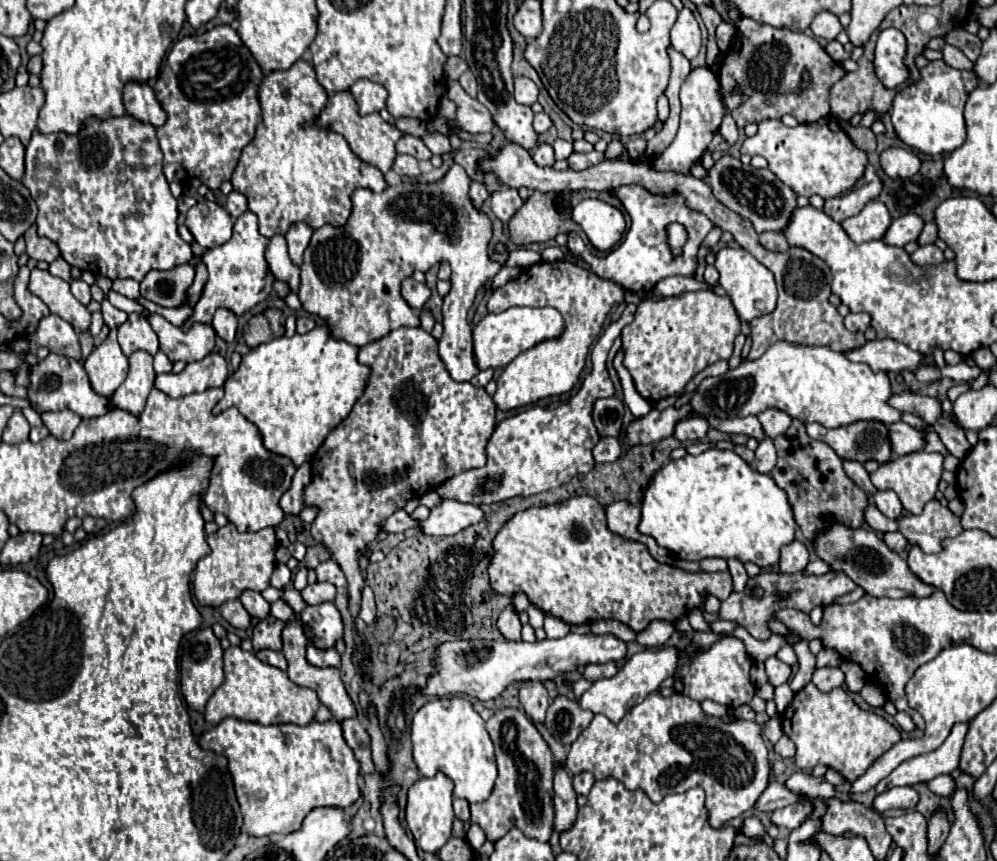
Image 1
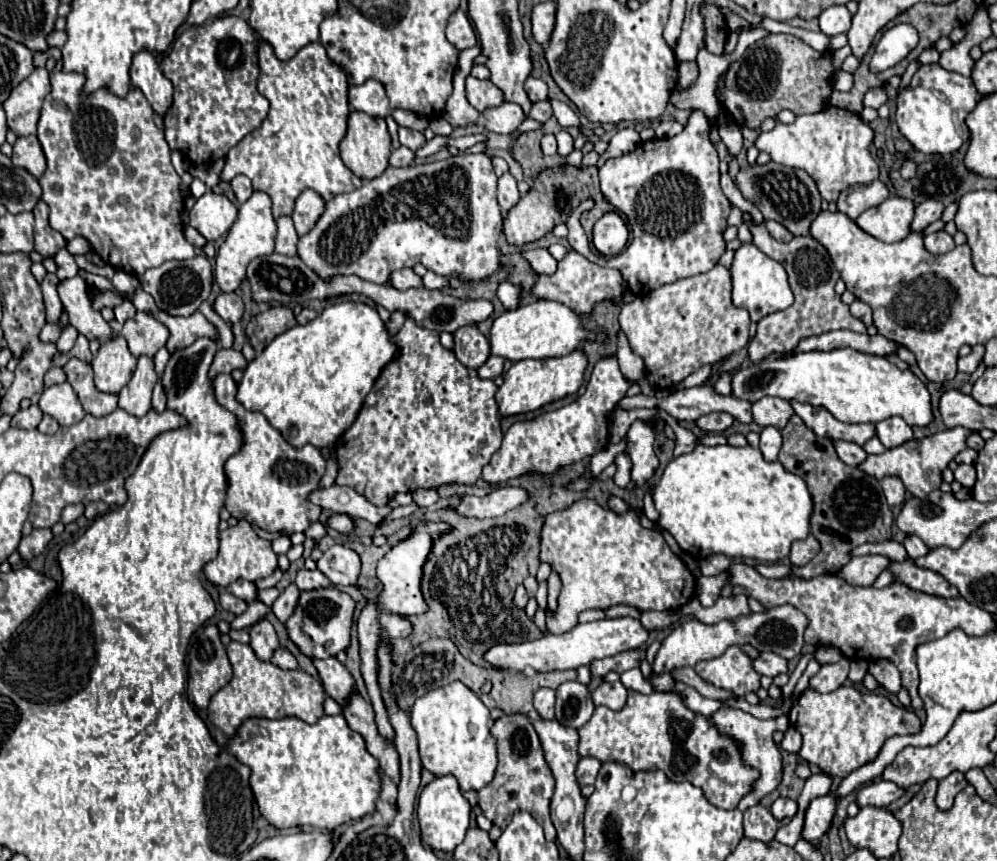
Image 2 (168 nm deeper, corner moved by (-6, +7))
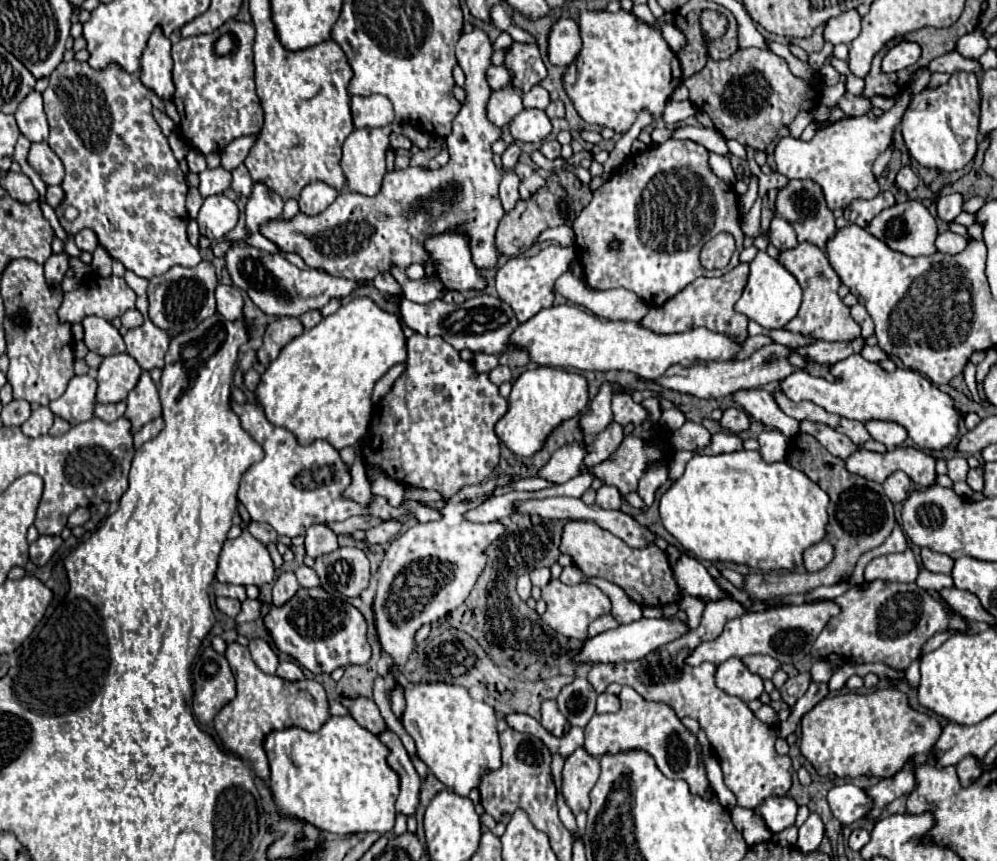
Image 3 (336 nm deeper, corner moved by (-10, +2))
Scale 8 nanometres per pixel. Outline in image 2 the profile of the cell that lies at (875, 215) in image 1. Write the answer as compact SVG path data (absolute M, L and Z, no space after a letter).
M890 195L880 205L866 209L866 213L862 213L856 219L856 225L880 241L894 243L902 241L910 233L912 217L914 217L912 201Z

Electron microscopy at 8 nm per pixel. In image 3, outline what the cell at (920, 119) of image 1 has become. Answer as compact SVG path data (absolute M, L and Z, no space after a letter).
M954 72L950 80L936 90L922 90L916 96L938 96L936 110L908 108L902 116L902 136L910 156L926 168L952 172L964 168L976 154L978 118L980 118L980 90L974 72Z

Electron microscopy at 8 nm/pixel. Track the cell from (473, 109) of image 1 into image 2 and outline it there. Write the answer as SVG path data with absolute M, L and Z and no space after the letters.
M502 103L494 109L486 109L484 113L484 119L486 119L486 131L492 131L492 133L504 133L504 135L510 135L524 117L522 109L516 105L516 103Z

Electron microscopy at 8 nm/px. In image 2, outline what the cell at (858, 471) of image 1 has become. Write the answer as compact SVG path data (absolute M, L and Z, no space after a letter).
M834 441L834 445L836 445L836 453L838 453L838 457L846 463L846 465L850 465L850 467L858 467L862 461L866 461L866 451L860 447L860 445L854 445L854 443L850 443L850 441Z

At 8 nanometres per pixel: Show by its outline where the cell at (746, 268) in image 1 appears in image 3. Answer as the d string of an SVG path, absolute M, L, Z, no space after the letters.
M758 252L758 256L750 262L748 284L744 288L744 294L736 302L736 310L764 328L784 328L798 314L800 300L802 288L798 280L778 260L770 258L766 252Z

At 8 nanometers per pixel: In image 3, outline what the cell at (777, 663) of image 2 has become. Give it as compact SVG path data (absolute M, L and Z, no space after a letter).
M754 654L754 656L746 656L742 658L742 662L746 664L746 668L754 674L758 674L760 678L772 678L772 674L780 668L780 662L776 658L770 658L768 654Z

